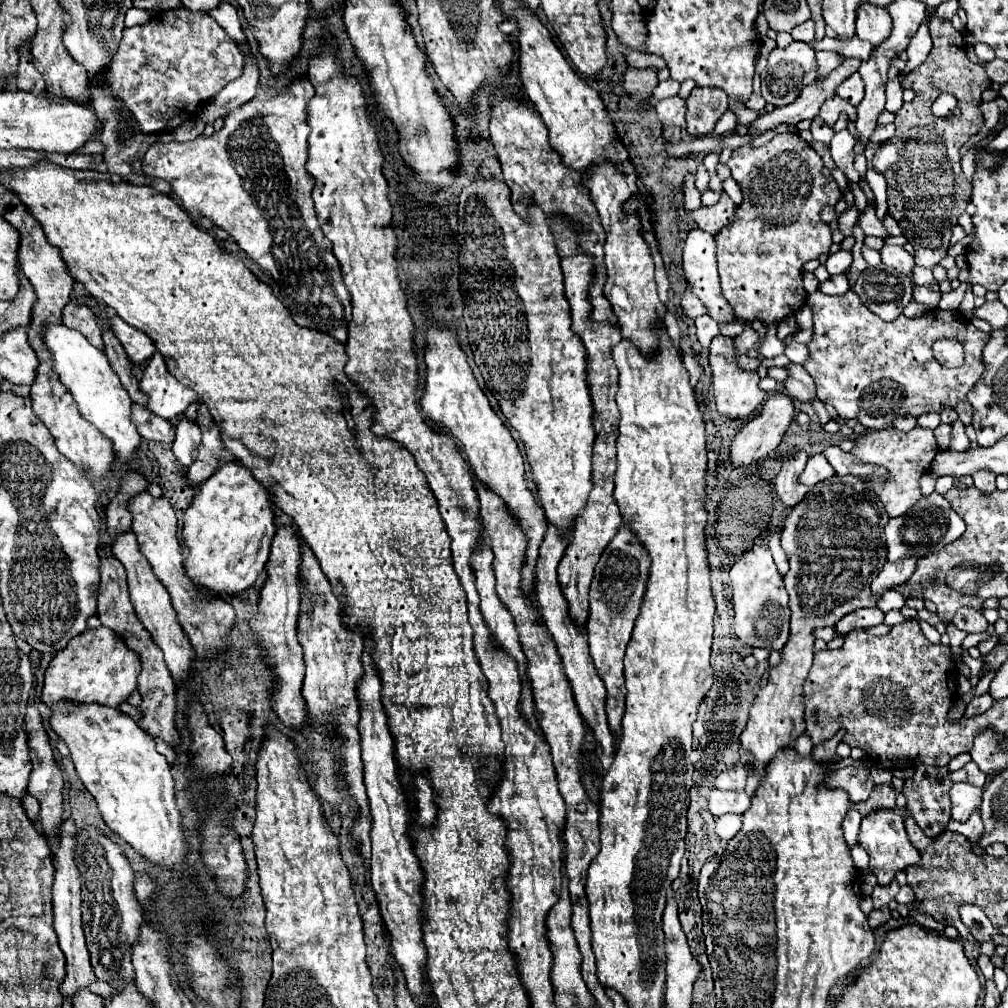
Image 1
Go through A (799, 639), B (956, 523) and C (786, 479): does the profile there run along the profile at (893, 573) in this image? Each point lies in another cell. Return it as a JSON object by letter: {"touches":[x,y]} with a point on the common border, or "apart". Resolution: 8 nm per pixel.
{"A":{"touches":[874,579]},"B":{"touches":[902,559]},"C":"apart"}

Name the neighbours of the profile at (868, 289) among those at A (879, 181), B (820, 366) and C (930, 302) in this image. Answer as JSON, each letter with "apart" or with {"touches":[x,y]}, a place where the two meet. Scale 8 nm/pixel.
{"A":"apart","B":{"touches":[873,312]},"C":{"touches":[911,293]}}

